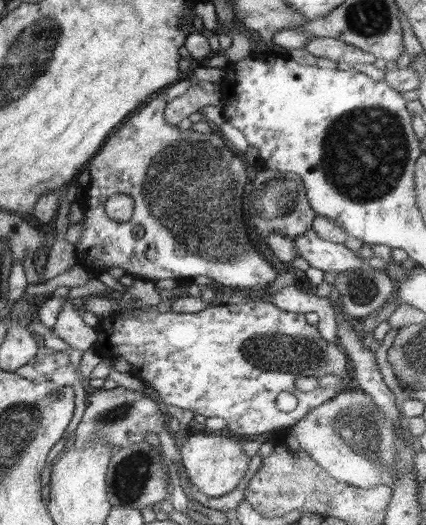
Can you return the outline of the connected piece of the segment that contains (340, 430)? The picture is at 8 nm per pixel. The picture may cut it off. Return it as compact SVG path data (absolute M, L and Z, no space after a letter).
M346 389L328 402L310 410L310 413L291 429L290 435L294 437L297 446L304 448L331 476L341 480L342 483L362 489L372 489L378 485L392 488L395 485L397 435L367 393Z

